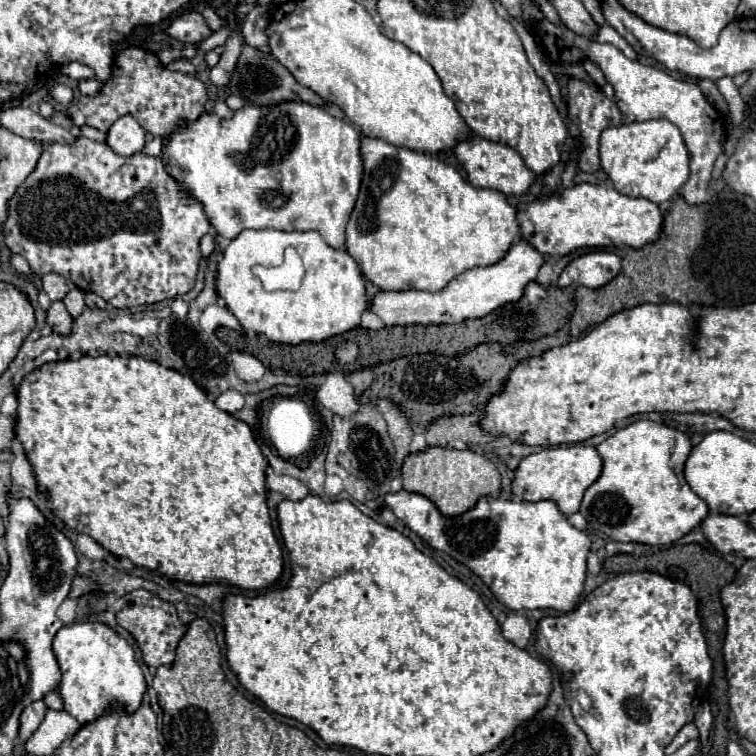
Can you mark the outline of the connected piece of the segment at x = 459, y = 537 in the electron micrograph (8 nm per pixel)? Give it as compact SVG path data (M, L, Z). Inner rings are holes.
M400 490L386 494L386 506L434 550L450 554L480 576L498 602L510 610L552 608L568 612L580 600L590 538L574 528L552 500L514 502L482 496L468 512L444 516L430 498Z

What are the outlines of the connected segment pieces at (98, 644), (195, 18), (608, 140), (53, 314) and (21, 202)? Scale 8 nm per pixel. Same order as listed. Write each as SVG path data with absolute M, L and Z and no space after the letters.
M78 622L62 626L54 638L54 654L62 670L58 694L64 702L64 710L80 724L88 724L98 718L98 712L102 712L110 700L122 700L122 704L130 704L130 708L138 708L142 702L142 694L146 690L142 668L134 658L132 646L108 624Z
M190 12L190 14L178 16L166 28L166 34L174 40L194 46L194 44L200 44L202 40L206 40L208 36L212 36L212 30L208 28L208 24L204 22L204 18L198 12Z
M666 118L606 128L600 136L600 164L614 188L632 198L648 198L656 204L670 200L690 178L690 156L680 130Z
M60 300L50 304L46 322L52 328L52 332L62 334L62 336L68 336L68 312L66 312L66 306Z
M78 136L76 142L70 144L70 146L48 144L42 150L42 156L40 156L34 172L26 178L26 182L18 188L18 192L14 194L14 198L8 204L8 220L4 222L2 234L4 234L4 242L6 242L6 236L8 236L8 248L12 250L12 254L22 254L28 260L28 264L34 270L36 276L56 272L56 274L64 276L66 280L72 280L76 284L76 288L80 288L82 292L94 292L116 308L132 308L132 306L156 304L156 302L162 302L166 298L182 296L182 294L186 294L194 288L196 276L198 276L198 264L200 264L200 258L202 258L200 238L204 234L208 234L210 228L212 226L206 218L204 206L198 200L194 200L194 196L166 172L162 158L146 156L142 152L124 158L124 156L118 156L106 142L94 142L90 138Z

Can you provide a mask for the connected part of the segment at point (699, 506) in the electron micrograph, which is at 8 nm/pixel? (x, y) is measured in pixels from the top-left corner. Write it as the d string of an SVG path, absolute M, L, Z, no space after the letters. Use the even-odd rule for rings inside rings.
M638 420L620 428L596 446L604 460L600 478L586 490L580 514L588 524L616 542L670 545L698 528L710 514L708 504L692 492L684 478L684 464L694 444L688 434L672 426Z

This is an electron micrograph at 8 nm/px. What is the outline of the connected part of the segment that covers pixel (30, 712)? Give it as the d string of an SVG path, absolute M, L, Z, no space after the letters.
M36 700L24 708L24 712L20 714L20 734L18 734L20 740L28 740L36 732L36 728L44 718L44 712L46 704L42 700Z

